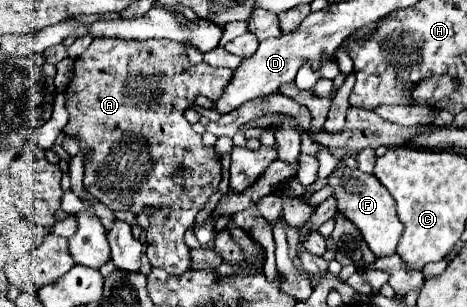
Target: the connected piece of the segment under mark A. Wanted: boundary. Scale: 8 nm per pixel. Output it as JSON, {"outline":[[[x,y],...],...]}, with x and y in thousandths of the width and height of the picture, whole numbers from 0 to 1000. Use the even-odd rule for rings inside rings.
{"outline":[[[203,124],[195,137],[195,150],[161,195],[161,235],[156,235],[156,254],[148,267],[148,280],[139,287],[139,345],[143,345],[143,365],[148,365],[148,397],[143,410],[135,417],[139,436],[161,436],[169,450],[169,469],[173,469],[173,489],[182,495],[182,580],[178,580],[178,599],[186,612],[191,632],[199,632],[212,658],[221,658],[229,678],[238,684],[276,684],[276,691],[298,691],[298,678],[306,671],[332,671],[332,678],[345,678],[345,691],[336,691],[336,704],[328,704],[328,717],[319,717],[319,743],[315,743],[315,834],[319,834],[319,853],[328,873],[345,873],[362,893],[392,893],[409,873],[409,827],[405,827],[405,808],[392,782],[392,762],[405,736],[413,736],[426,684],[448,658],[448,645],[460,632],[465,606],[469,606],[469,586],[473,586],[473,528],[460,515],[456,502],[456,482],[443,482],[435,476],[430,463],[430,436],[413,430],[409,423],[409,404],[396,391],[392,365],[396,352],[405,352],[405,339],[418,326],[418,313],[435,306],[443,313],[448,326],[465,326],[465,313],[473,313],[473,287],[482,287],[482,274],[490,267],[490,254],[499,248],[499,228],[490,221],[456,221],[439,202],[430,208],[409,208],[392,150],[375,130],[289,130],[289,150],[281,130],[242,130],[242,124]],[[379,541],[392,541],[400,560],[396,573],[375,573],[375,547]]]}

